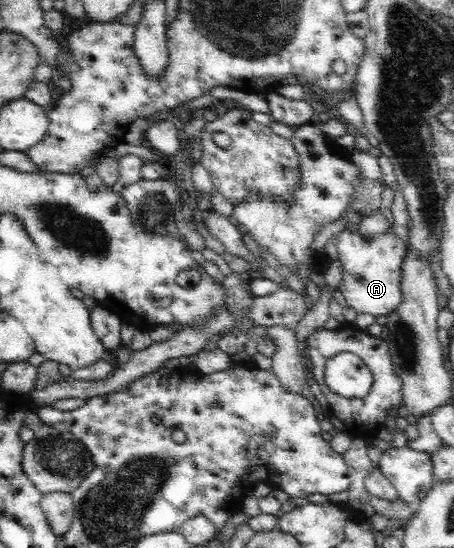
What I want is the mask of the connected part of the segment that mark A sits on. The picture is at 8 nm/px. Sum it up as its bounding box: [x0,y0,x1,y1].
[338,226,409,316]

